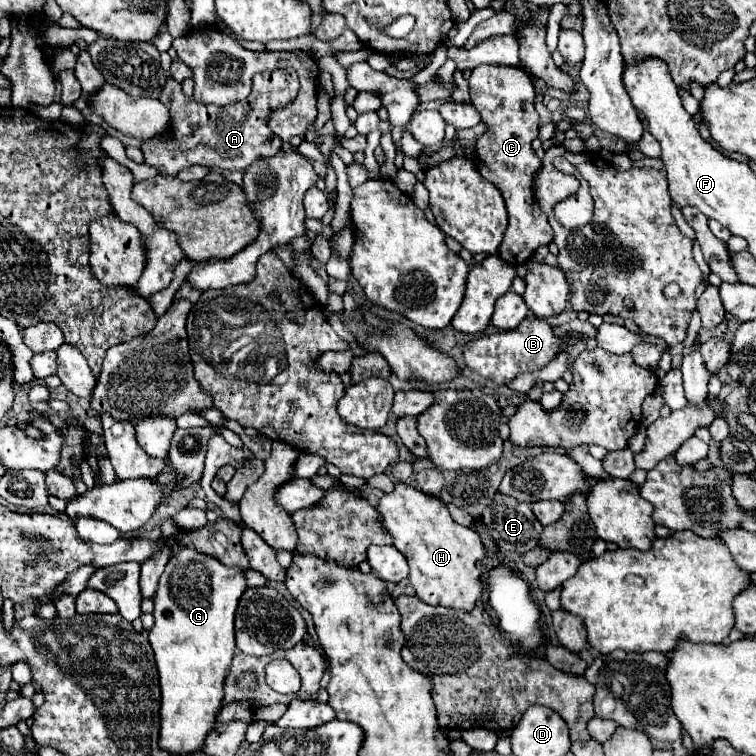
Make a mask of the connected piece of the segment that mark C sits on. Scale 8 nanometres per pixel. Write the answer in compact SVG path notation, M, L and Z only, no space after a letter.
M482 64L472 70L468 82L470 100L488 126L486 136L476 142L474 164L478 166L478 172L502 192L508 210L508 228L498 252L508 264L520 266L526 264L540 246L550 244L552 240L552 228L532 192L534 174L542 166L532 150L532 140L538 138L538 112L534 110L536 92L530 74L518 66Z

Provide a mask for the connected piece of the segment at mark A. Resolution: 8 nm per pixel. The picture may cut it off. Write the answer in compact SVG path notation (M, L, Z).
M292 68L254 76L250 96L234 106L196 102L192 96L182 94L178 80L168 78L166 86L162 88L160 102L170 110L170 128L164 136L156 136L142 144L146 164L158 166L160 172L168 176L176 176L180 170L190 166L246 172L254 162L276 156L282 150L282 140L270 130L268 118L274 110L294 102L296 94L298 76Z

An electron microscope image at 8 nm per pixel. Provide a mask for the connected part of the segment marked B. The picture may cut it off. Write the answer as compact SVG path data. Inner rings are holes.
M526 316L522 324L508 332L496 332L490 336L476 338L464 346L464 360L466 366L474 372L478 372L482 378L488 378L496 384L508 384L516 376L526 372L538 372L542 370L560 350L572 348L578 342L582 342L580 332L566 332L566 334L554 334L554 328L536 316Z

